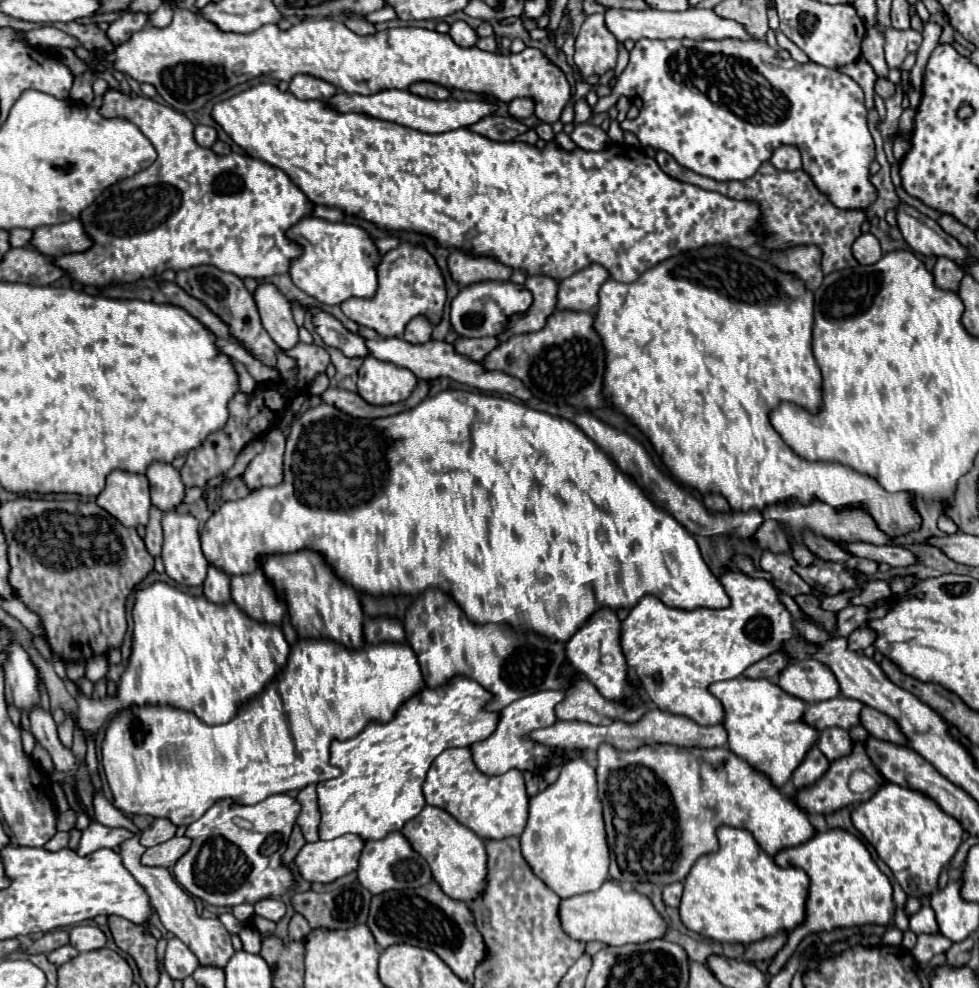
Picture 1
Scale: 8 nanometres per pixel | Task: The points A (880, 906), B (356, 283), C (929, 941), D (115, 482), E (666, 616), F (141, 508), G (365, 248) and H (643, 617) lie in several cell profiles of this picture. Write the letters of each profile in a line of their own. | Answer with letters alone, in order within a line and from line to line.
A
B G
C
D F
E H

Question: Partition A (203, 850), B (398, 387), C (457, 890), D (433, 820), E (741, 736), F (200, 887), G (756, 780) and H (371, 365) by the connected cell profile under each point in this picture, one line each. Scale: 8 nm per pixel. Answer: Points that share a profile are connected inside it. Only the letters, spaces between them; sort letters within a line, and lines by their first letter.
A F
B H
C D
E
G

